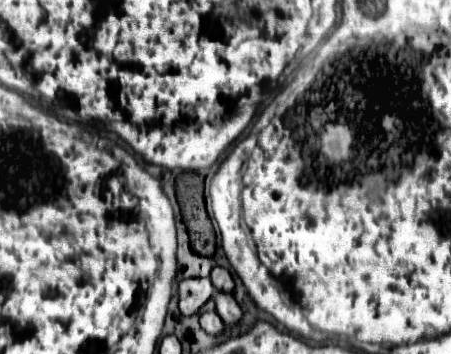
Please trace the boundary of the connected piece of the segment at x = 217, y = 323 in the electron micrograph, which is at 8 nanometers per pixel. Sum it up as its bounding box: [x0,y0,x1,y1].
[200,313,224,337]

